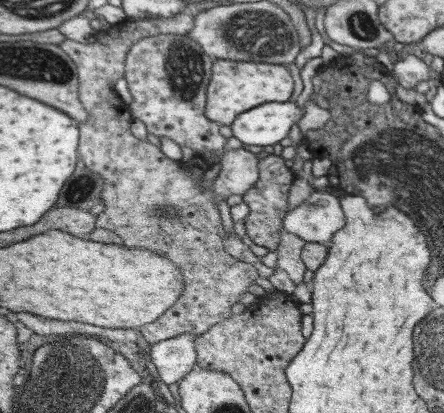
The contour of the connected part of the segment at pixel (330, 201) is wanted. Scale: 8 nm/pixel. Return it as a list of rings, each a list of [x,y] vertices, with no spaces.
[[[311,192],[310,196],[288,212],[282,227],[305,243],[327,244],[345,226],[340,200],[330,193]]]

